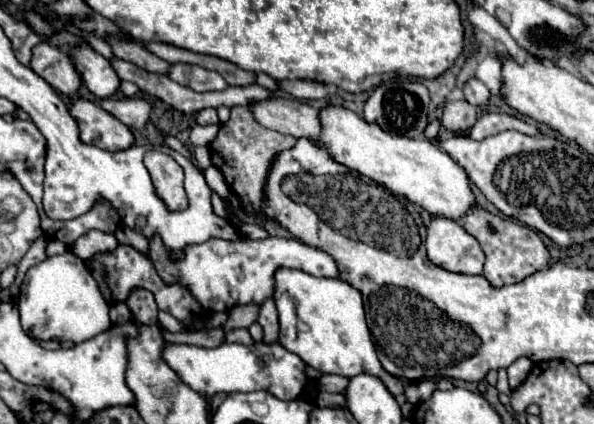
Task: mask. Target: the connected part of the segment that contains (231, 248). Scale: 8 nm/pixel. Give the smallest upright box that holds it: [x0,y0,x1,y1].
[150,236,338,312]

